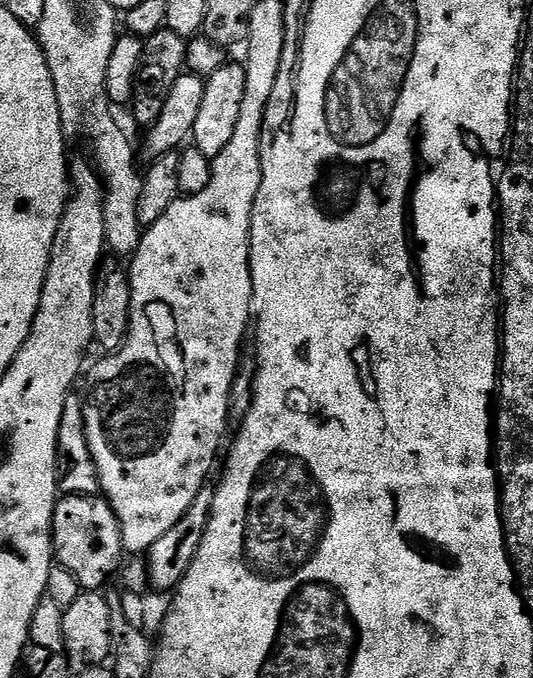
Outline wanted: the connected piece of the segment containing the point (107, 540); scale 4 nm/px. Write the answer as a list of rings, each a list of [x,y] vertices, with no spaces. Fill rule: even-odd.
[[[61,495],[54,510],[52,550],[55,563],[69,571],[83,591],[101,591],[115,572],[117,575],[126,556],[120,523],[108,501],[100,496]]]

